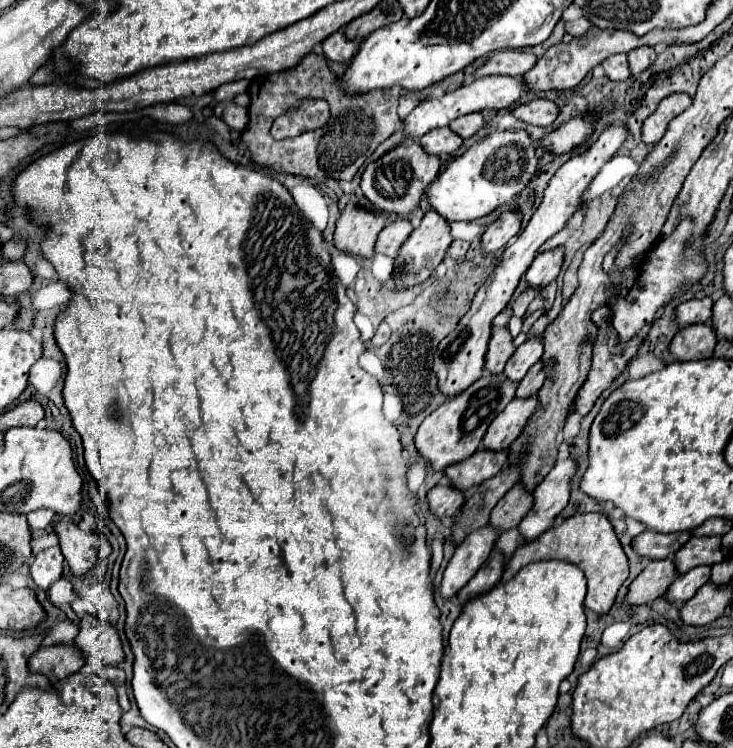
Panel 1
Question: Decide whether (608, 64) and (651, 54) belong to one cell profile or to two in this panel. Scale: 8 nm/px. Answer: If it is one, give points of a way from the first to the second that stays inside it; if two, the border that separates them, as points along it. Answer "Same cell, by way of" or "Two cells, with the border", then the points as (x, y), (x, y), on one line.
Two cells, with the border (628, 54), (628, 62), (632, 76)

